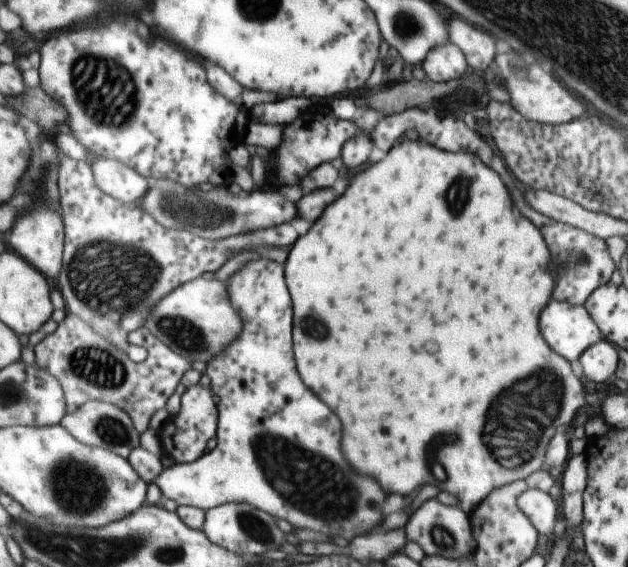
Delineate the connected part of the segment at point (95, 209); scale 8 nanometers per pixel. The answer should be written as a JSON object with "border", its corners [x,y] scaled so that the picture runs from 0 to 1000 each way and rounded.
{"border":[[[96,273],[92,298],[94,342],[102,365],[104,436],[100,469],[92,503],[100,522],[104,541],[111,554],[129,559],[162,594],[182,601],[191,616],[201,608],[201,584],[225,578],[245,538],[258,531],[283,503],[293,503],[323,481],[341,480],[363,457],[398,436],[460,437],[471,425],[471,407],[452,393],[443,400],[414,404],[404,409],[382,411],[344,425],[326,423],[307,411],[287,404],[263,404],[232,379],[226,369],[193,358],[174,340],[166,340],[154,325],[150,300],[140,284],[115,280]]]}

